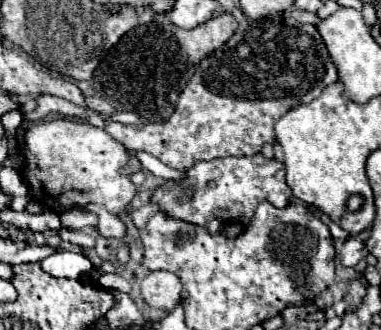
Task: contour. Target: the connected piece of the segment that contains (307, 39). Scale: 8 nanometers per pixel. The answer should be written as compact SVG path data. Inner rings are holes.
M284 17L258 19L240 27L232 39L200 63L186 89L180 93L174 115L166 123L144 123L142 129L136 129L118 121L104 121L104 129L130 151L146 151L168 167L190 169L198 161L210 161L226 155L256 155L266 143L274 145L274 123L290 109L320 97L322 89L336 81L336 67L330 61L326 45L314 25L298 23L296 19L284 21Z

